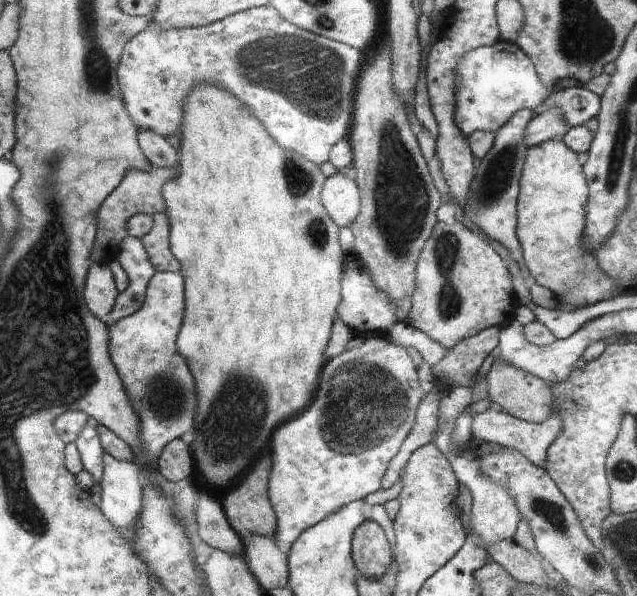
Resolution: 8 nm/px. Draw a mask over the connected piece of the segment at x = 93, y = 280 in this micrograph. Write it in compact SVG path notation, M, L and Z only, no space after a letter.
M95 263L88 276L86 298L91 310L105 322L112 316L122 293L110 264Z

